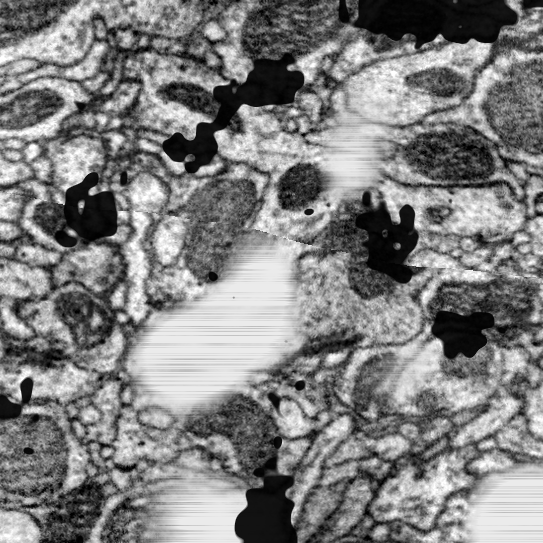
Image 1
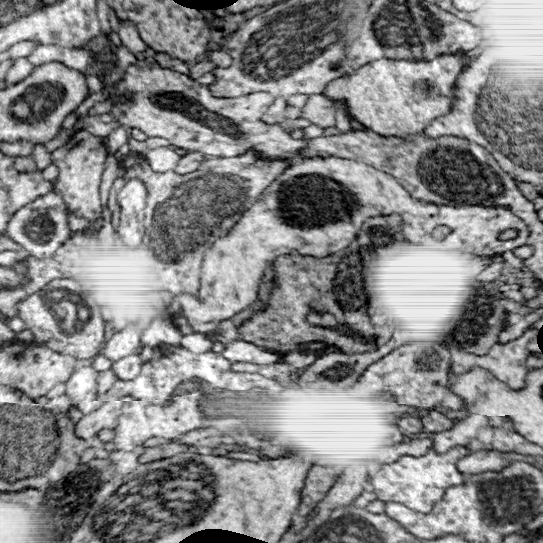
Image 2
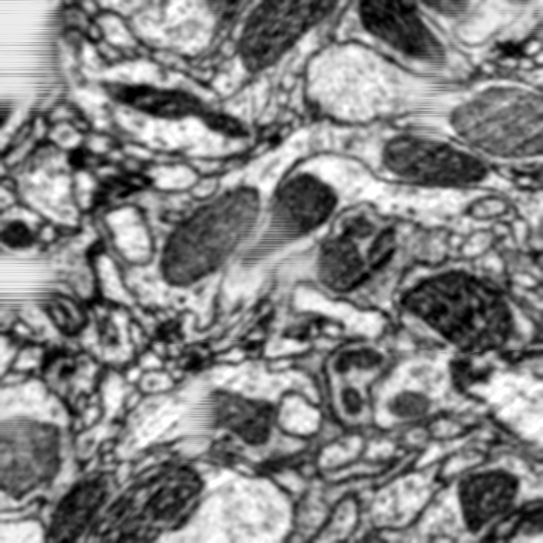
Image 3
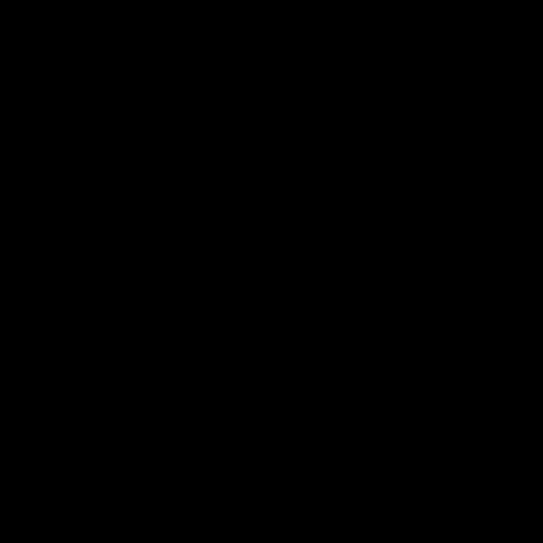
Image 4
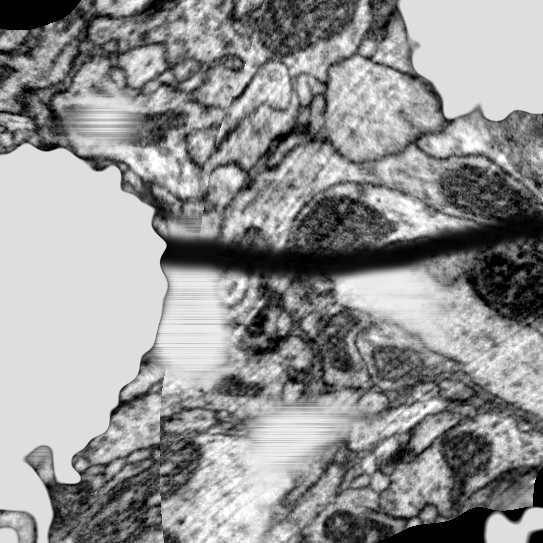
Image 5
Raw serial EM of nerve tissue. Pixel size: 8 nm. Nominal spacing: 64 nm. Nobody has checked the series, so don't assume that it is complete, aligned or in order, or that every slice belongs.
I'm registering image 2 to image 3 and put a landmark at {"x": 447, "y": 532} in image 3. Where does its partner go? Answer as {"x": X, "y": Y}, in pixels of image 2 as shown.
{"x": 460, "y": 530}

